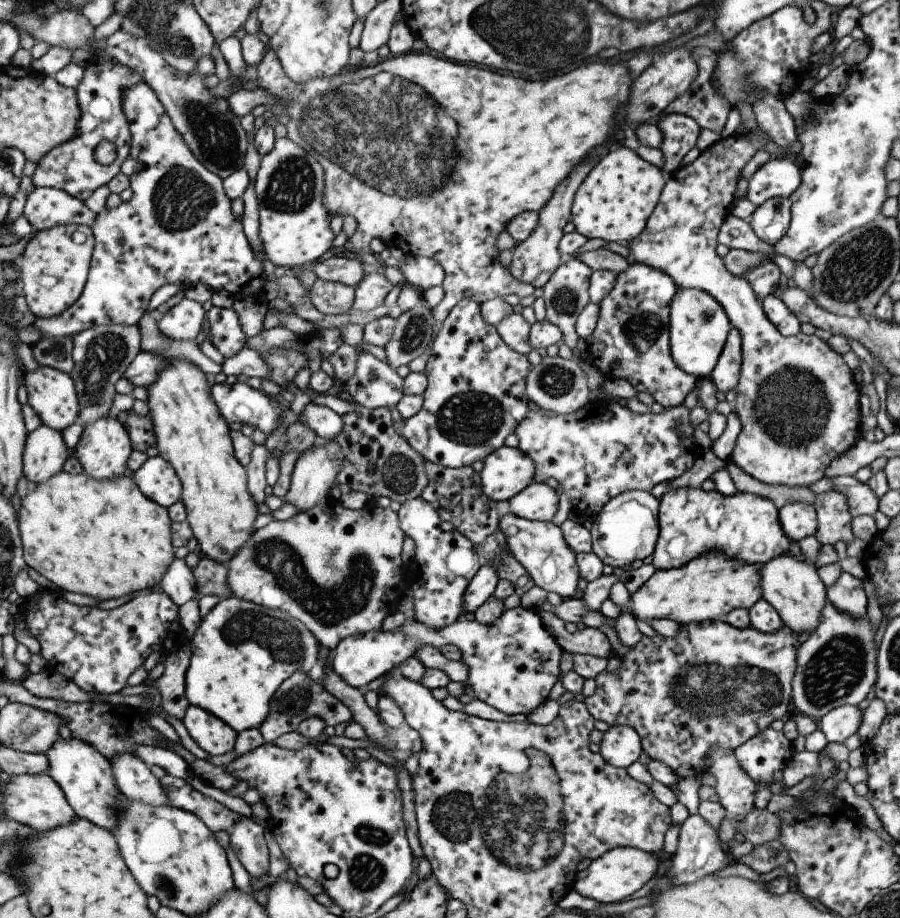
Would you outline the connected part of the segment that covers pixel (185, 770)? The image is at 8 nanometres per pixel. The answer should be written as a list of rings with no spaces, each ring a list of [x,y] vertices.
[[[141,745],[138,748],[138,756],[149,766],[157,765],[161,767],[167,775],[171,775],[172,777],[185,779],[191,775],[189,764],[169,749]]]

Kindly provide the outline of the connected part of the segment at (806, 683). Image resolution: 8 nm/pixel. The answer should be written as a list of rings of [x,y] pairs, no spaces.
[[[826,602],[815,630],[809,633],[807,640],[796,648],[796,667],[792,676],[790,692],[790,704],[795,713],[817,721],[835,707],[859,704],[876,681],[876,654],[873,649],[873,636],[866,614],[861,617],[848,617]]]

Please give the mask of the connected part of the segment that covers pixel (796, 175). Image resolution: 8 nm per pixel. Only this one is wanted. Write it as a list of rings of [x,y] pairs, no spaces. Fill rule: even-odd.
[[[770,158],[747,179],[744,198],[753,206],[770,198],[788,198],[799,186],[800,170],[789,159]]]

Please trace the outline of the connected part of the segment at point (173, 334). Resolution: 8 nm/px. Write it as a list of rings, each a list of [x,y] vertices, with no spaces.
[[[184,296],[159,317],[158,325],[166,337],[175,340],[194,339],[205,319],[201,305]]]

